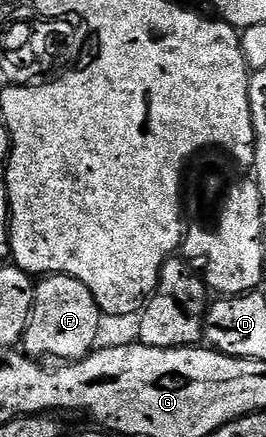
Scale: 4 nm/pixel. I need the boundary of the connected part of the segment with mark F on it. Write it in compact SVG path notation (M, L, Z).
M65 275L43 276L34 287L34 306L24 334L25 352L35 359L55 357L53 360L58 363L76 362L81 357L87 357L99 344L98 328L101 327L102 321L104 322L104 314L99 309L96 299L92 299L92 291L88 291L88 287L84 287L84 283Z

